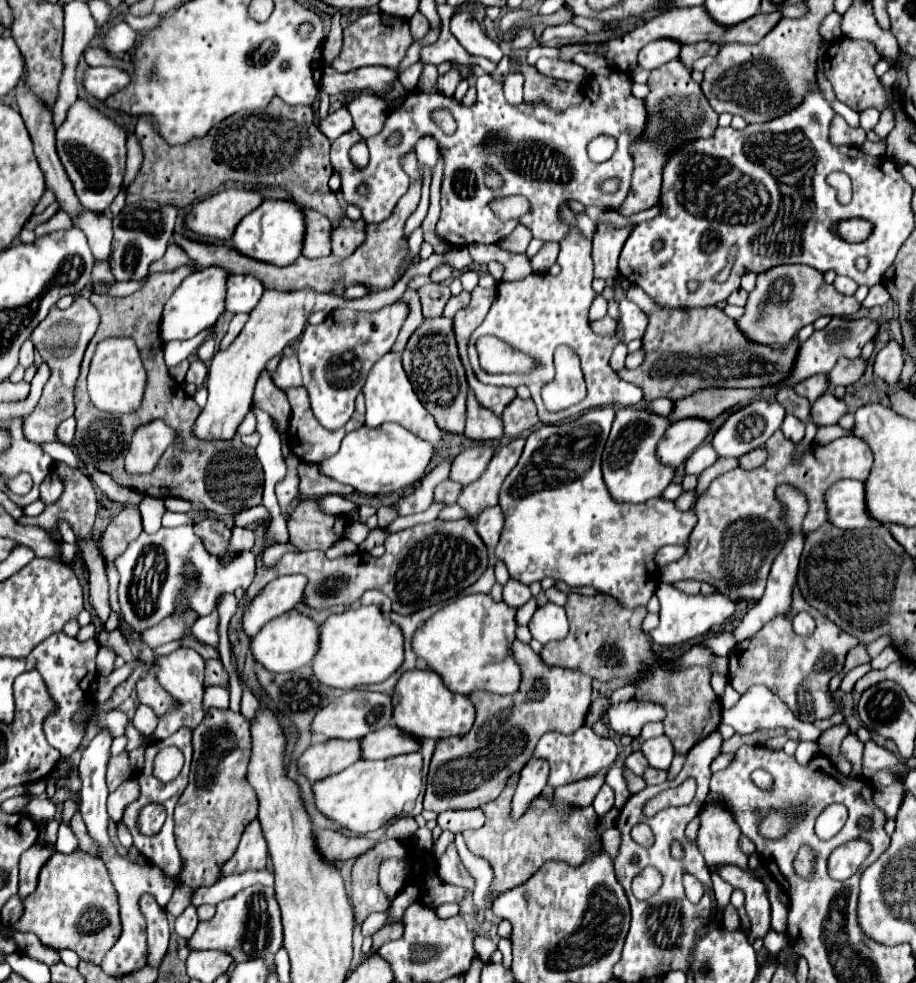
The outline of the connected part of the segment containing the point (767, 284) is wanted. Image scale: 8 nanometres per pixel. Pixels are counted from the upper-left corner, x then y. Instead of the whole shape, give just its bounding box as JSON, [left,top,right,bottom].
[737,265,861,345]

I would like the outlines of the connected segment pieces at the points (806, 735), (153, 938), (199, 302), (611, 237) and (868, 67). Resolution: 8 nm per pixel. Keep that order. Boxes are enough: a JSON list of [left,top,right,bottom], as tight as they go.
[[722,685,821,741],[139,893,169,965],[161,267,227,341],[593,227,633,281],[827,37,891,113]]

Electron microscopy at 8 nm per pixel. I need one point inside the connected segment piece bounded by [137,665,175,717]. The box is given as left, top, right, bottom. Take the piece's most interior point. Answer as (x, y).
(149, 691)

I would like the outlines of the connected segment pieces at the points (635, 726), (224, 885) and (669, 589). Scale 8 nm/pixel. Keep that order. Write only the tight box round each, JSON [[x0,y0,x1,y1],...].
[[607,699,665,737],[191,871,275,907],[651,583,735,645]]

